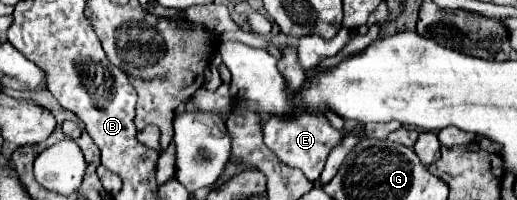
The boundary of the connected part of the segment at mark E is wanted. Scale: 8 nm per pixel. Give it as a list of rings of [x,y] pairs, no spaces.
[[[294,111],[288,119],[270,119],[264,123],[262,133],[264,145],[288,167],[300,169],[310,181],[320,177],[330,149],[342,139],[342,133],[336,131],[324,115],[316,115],[316,111]]]

